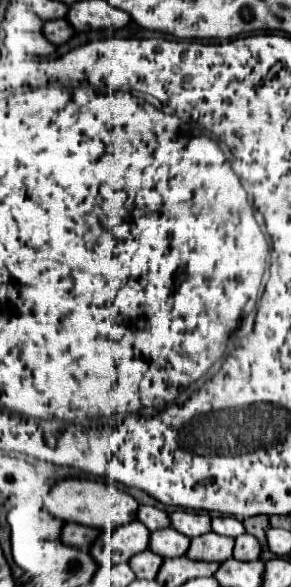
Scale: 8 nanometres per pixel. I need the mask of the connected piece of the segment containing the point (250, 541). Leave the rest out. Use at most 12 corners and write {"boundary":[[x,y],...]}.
{"boundary":[[252,534],[234,544],[236,560],[258,560],[260,544]]}

